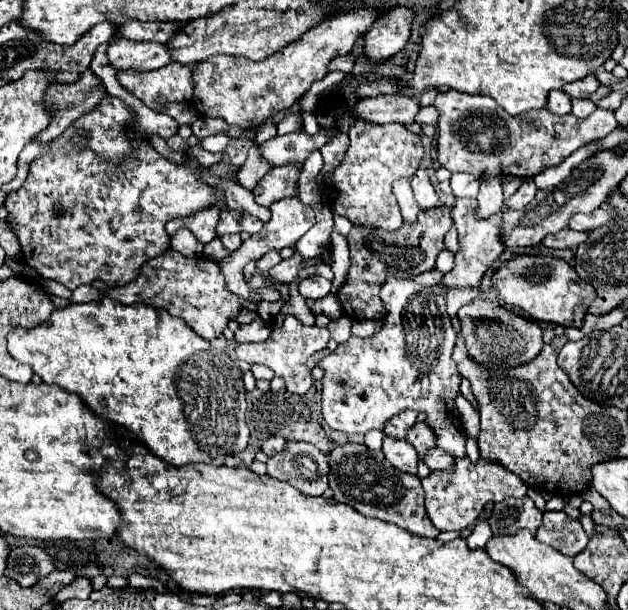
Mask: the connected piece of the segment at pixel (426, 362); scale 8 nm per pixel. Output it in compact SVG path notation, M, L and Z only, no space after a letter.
M431 271L419 275L419 279L389 279L383 285L381 299L385 303L387 315L385 325L373 337L359 339L351 337L347 343L339 345L331 355L321 359L325 369L323 377L323 419L331 429L343 433L367 433L371 429L383 429L385 421L403 409L425 411L427 423L435 427L437 445L453 457L465 457L465 433L461 425L459 411L455 407L455 397L459 395L461 375L455 361L451 361L455 347L455 329L445 311L445 293L441 283L441 273Z

